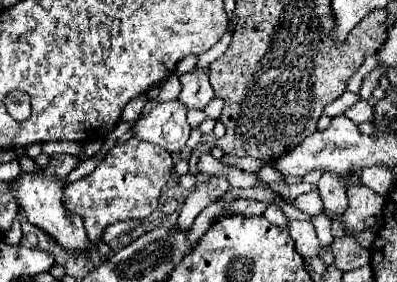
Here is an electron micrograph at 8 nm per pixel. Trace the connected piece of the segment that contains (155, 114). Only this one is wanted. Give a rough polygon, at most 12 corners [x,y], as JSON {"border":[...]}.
{"border":[[161,102],[129,128],[135,138],[181,152],[191,130],[185,106]]}

